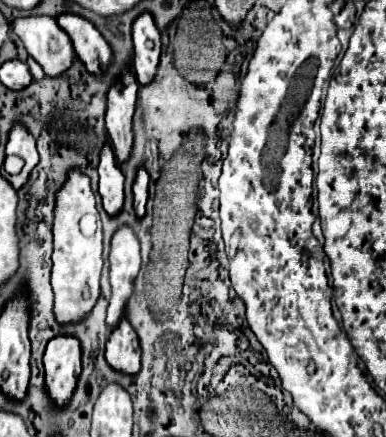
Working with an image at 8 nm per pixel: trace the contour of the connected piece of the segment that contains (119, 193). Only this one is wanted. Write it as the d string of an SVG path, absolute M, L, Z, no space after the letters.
M115 164L99 168L99 194L109 216L117 216L123 208L123 172Z

